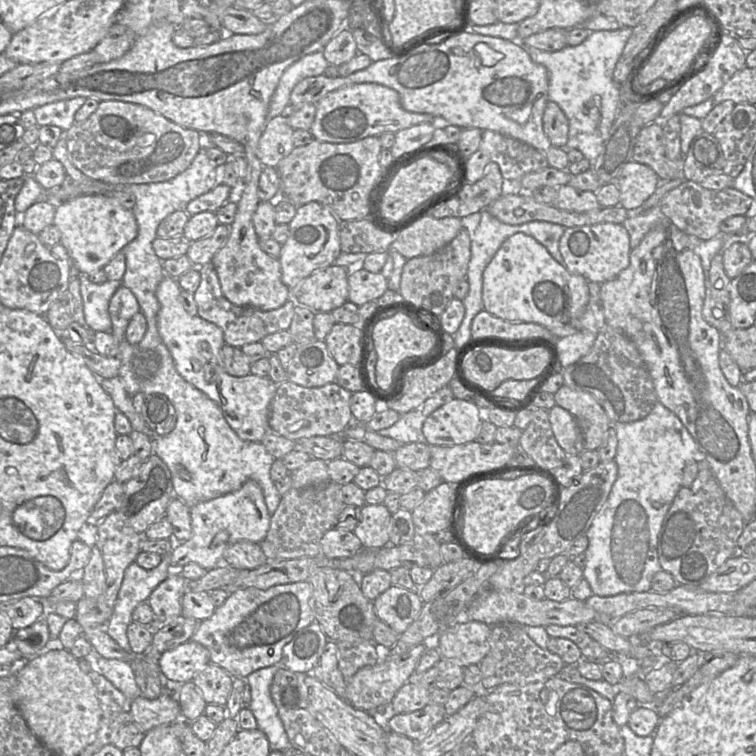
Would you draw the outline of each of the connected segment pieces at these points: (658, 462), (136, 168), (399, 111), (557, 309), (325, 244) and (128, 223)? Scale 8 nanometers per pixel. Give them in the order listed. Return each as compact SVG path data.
M659 401L645 418L628 423L614 423L613 427L618 439L614 459L618 465L618 477L607 501L586 532L589 544L585 551L586 564L583 567L583 578L589 583L592 593L602 597L652 591L652 579L662 570L657 553L659 533L665 516L682 487L683 470L690 461L705 460L705 455L698 449L680 419Z
M115 100L101 101L96 111L92 113L92 115L87 120L83 122L74 122L72 124L72 126L65 132L65 138L72 164L83 174L94 180L124 185L148 184L172 179L189 167L197 155L200 147L205 145L203 141L203 135L200 132L193 129L184 128L145 106Z
M376 83L351 84L330 92L316 104L316 114L310 132L319 141L328 143L351 143L385 132L397 132L421 123L432 123L435 127L450 125L443 118L430 114L408 112L400 104L399 94L386 86Z
M518 232L506 239L483 272L484 310L508 321L532 322L548 330L579 318L589 301L588 281L569 272L533 237Z
M316 201L297 206L296 215L288 225L289 236L282 245L279 261L281 264L282 282L292 289L311 274L334 264L335 259L342 251L339 237L339 219L328 207Z
M87 194L55 205L53 225L60 232L60 243L65 247L75 272L89 275L104 266L138 234L138 226L132 210L121 206L117 199L105 194Z

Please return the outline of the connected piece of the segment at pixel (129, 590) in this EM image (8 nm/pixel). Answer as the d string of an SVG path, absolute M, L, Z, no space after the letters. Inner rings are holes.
M170 554L162 555L161 563L153 569L144 569L135 561L124 572L113 613L106 624L106 632L127 652L131 652L127 628L132 620L134 609L147 602L153 590L172 572Z

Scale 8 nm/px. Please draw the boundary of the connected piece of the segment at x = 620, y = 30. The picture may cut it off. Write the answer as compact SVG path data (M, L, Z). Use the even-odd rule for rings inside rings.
M595 13L578 27L593 31L582 43L576 46L565 46L554 52L542 51L537 48L527 48L527 52L533 62L543 65L548 70L549 87L548 100L559 105L569 121L568 141L566 150L577 149L586 159L594 161L609 130L614 123L618 111L621 108L620 85L613 80L613 72L624 47L629 40L632 29L624 27L615 19Z

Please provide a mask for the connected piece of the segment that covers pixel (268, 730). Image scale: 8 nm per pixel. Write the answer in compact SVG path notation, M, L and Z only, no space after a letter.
M273 665L261 668L246 677L251 690L249 709L256 718L258 729L267 736L271 751L285 751L292 747L270 693L279 667L280 665Z

